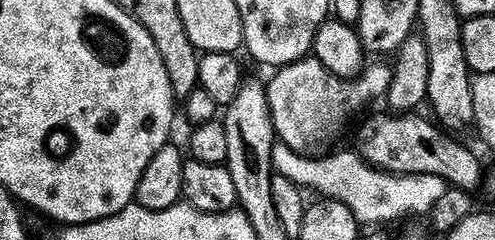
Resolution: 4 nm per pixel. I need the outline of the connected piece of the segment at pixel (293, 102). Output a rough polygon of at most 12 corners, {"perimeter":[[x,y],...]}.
{"perimeter":[[315,58],[266,92],[280,143],[316,153],[392,84],[388,63],[351,80]]}

